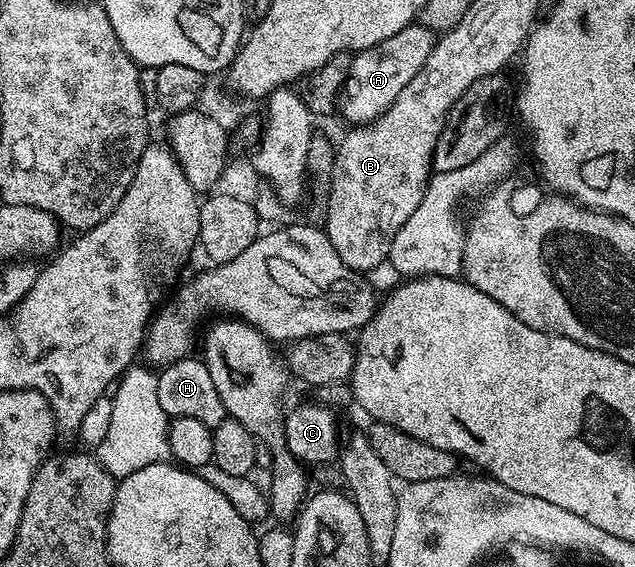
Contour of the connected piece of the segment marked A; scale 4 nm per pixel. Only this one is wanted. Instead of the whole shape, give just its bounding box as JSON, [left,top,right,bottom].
[337,22,438,126]

